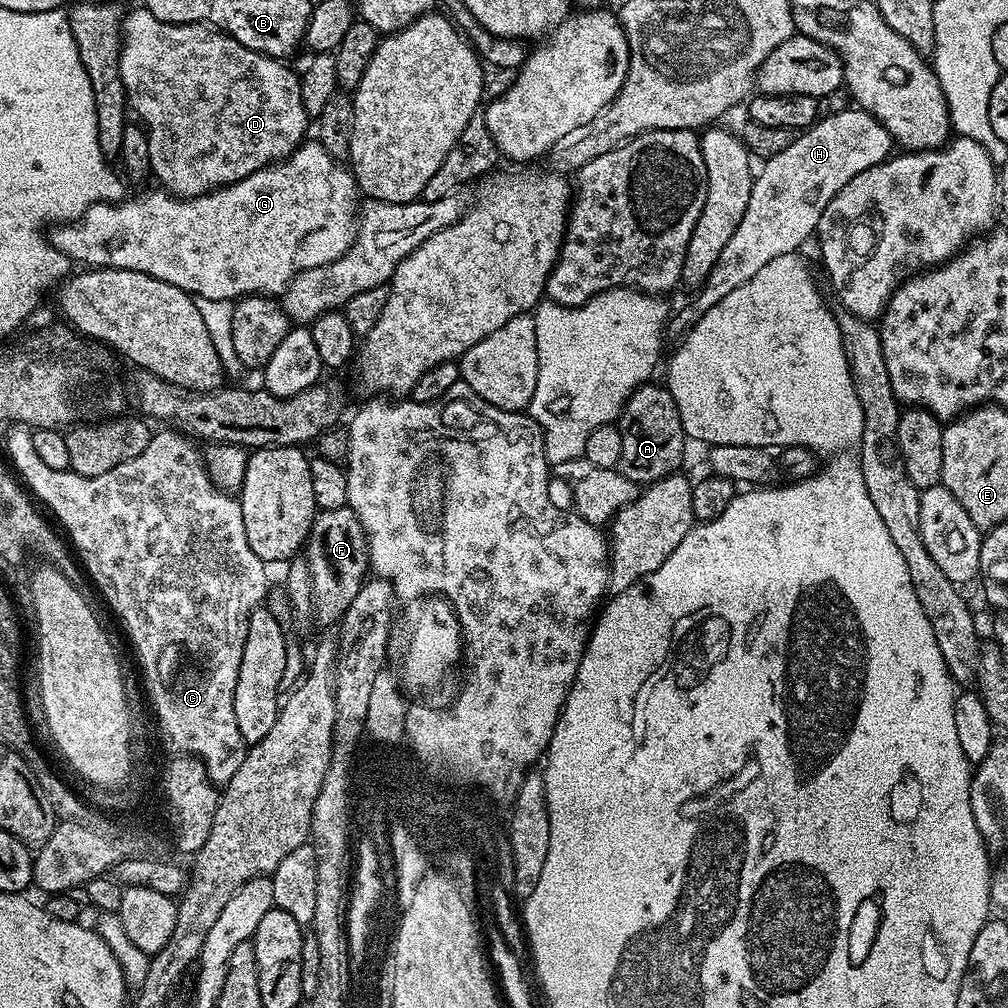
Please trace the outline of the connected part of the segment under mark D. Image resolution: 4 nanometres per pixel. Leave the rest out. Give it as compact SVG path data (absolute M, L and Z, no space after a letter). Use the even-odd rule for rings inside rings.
M137 6L133 12L125 15L120 37L120 77L124 83L124 92L128 95L129 109L134 113L135 119L147 132L150 152L151 175L155 178L161 189L174 196L201 196L212 192L216 188L227 188L228 185L262 170L268 164L276 164L284 160L296 148L305 143L304 136L310 132L310 117L306 114L306 106L302 106L302 90L300 89L299 75L287 68L287 63L281 62L275 56L268 56L264 52L255 52L242 42L238 42L227 32L219 31L206 24L171 24L154 18L148 9Z

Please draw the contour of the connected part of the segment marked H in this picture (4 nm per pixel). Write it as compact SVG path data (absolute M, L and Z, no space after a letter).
M850 108L850 110L842 110L826 116L821 117L811 128L799 133L796 140L781 153L772 155L761 163L753 179L746 213L743 214L733 237L726 242L726 247L722 250L721 257L718 258L713 269L710 270L706 282L691 297L693 299L688 304L677 311L675 309L665 321L662 334L665 341L670 342L669 345L674 346L680 343L702 317L708 316L709 311L716 308L718 302L724 301L731 291L748 284L750 278L756 276L757 272L766 266L766 263L772 262L774 258L782 254L799 251L799 247L808 238L810 240L815 233L822 211L829 205L830 199L834 198L834 194L850 178L854 178L855 174L860 174L862 170L878 165L889 157L890 148L894 146L892 136L869 112L864 109Z

